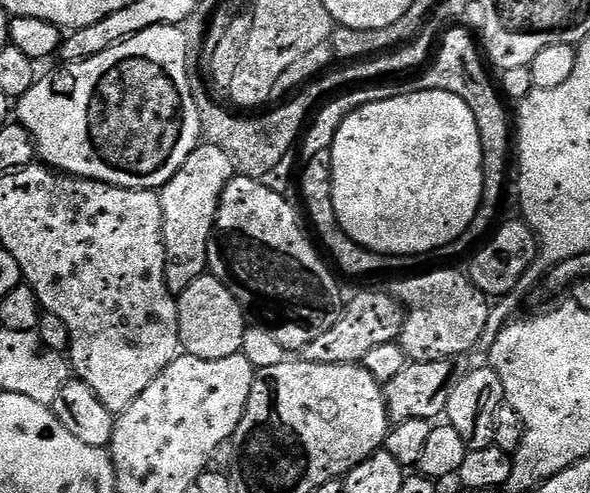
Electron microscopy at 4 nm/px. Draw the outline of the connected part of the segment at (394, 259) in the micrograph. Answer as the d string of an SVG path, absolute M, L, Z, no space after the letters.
M313 154L307 159L304 171L300 174L300 194L304 197L304 206L308 209L308 218L316 229L315 237L324 241L323 249L332 253L331 261L341 275L349 274L352 278L364 278L367 274L400 274L396 276L415 276L433 269L431 257L423 254L401 256L398 254L376 254L362 244L355 242L338 224L338 216L334 212L332 199L332 155Z

